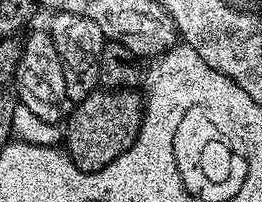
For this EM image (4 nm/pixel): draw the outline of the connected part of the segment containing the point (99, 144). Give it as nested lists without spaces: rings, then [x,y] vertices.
[[[96,88],[89,96],[85,96],[85,100],[74,103],[72,110],[75,111],[72,114],[70,111],[65,118],[65,149],[71,155],[73,164],[82,170],[100,170],[113,164],[121,152],[129,152],[141,132],[144,105],[144,95],[138,89]]]

